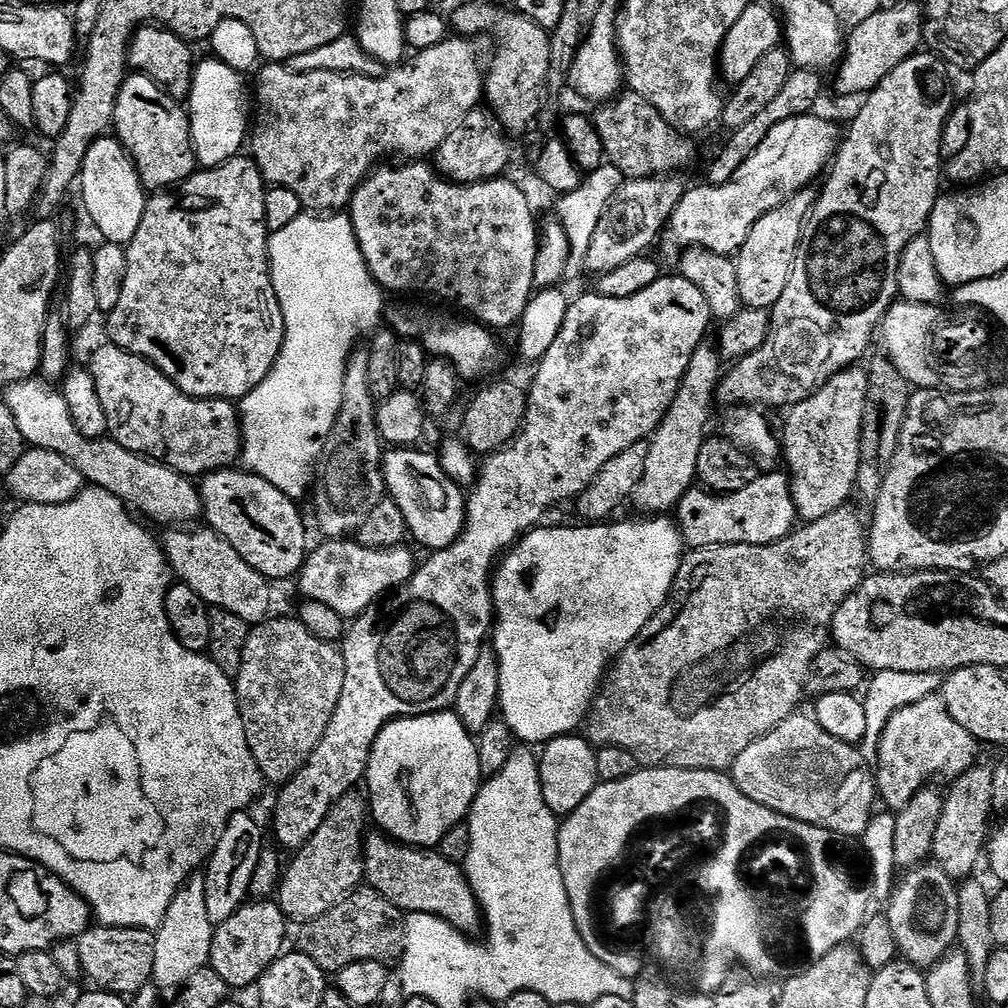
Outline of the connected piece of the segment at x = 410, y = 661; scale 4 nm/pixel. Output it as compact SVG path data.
M668 274L661 275L659 280L654 282L654 286L646 286L646 290L638 290L638 294L630 294L630 298L606 298L599 294L592 296L580 296L571 301L566 310L566 318L562 323L562 328L558 331L558 338L545 356L535 365L536 377L532 380L532 388L528 392L528 413L524 415L524 425L517 432L514 439L509 444L497 450L497 452L485 455L478 468L478 475L475 484L471 485L466 496L466 515L464 518L464 529L460 532L460 537L453 542L449 548L442 548L431 553L428 561L421 563L413 572L411 578L405 582L401 588L395 589L394 594L387 597L388 605L383 608L383 603L377 602L371 608L367 608L361 616L355 617L347 629L342 641L342 651L344 653L344 685L338 706L330 718L330 726L326 726L326 734L322 742L310 754L310 758L298 770L294 778L290 778L287 784L279 789L280 797L276 800L276 840L275 843L281 849L292 848L298 850L322 826L326 814L336 805L347 792L353 791L357 787L356 783L365 779L370 754L372 753L372 743L378 738L378 734L391 722L391 720L401 720L404 716L425 716L431 712L443 712L451 709L456 702L458 686L462 686L462 678L470 674L470 666L478 662L478 654L485 647L484 639L489 639L490 629L494 624L494 609L492 606L492 580L494 569L498 561L507 553L516 541L521 540L527 532L541 523L540 520L555 504L560 504L563 500L575 501L594 482L598 470L610 462L610 458L618 458L622 450L630 450L630 446L647 441L655 432L656 427L662 422L662 418L670 410L670 402L674 402L674 394L678 394L678 386L686 374L686 366L690 366L690 358L694 358L694 350L705 343L708 327L714 324L714 317L710 310L710 302L706 302L706 294L698 290L698 286L687 282L672 284Z

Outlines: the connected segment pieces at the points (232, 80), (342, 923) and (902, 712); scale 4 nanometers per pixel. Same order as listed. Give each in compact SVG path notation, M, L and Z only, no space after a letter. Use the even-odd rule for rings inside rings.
M214 56L200 61L195 65L192 76L192 89L188 95L188 113L191 122L192 143L195 146L197 163L205 169L216 168L218 165L232 160L241 153L243 142L248 138L250 130L250 94L246 92L245 77L232 67L217 60Z
M361 886L354 892L348 893L342 902L335 904L326 914L308 921L299 929L299 951L305 952L316 965L326 974L341 972L346 966L354 962L382 962L391 965L399 961L404 955L404 921L400 909L395 908L382 894L378 894L373 888Z
M932 695L926 697L924 701L914 702L913 705L898 710L887 722L884 732L881 734L878 753L880 768L878 764L874 772L879 799L885 800L892 810L905 808L910 802L910 798L914 798L921 788L929 782L935 781L932 780L935 776L955 778L961 776L966 770L977 767L979 760L976 759L979 758L980 751L982 751L980 741L975 740L966 730L962 730L962 726L958 726L958 722L954 722L954 718L950 718L943 699L939 695Z

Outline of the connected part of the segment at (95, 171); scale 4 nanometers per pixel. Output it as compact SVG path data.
M100 137L87 151L81 172L81 186L81 201L99 225L107 243L127 246L138 232L148 196L137 174L136 164L116 137Z

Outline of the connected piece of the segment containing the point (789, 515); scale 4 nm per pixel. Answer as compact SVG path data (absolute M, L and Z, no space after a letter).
M783 471L761 474L737 492L717 494L693 486L678 505L678 527L689 549L714 548L718 544L773 544L797 527L792 481Z

